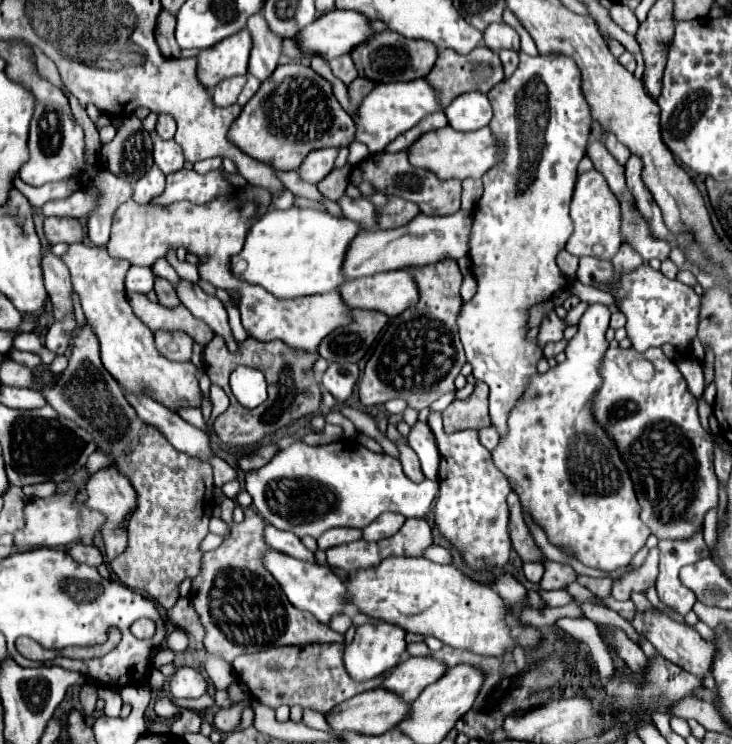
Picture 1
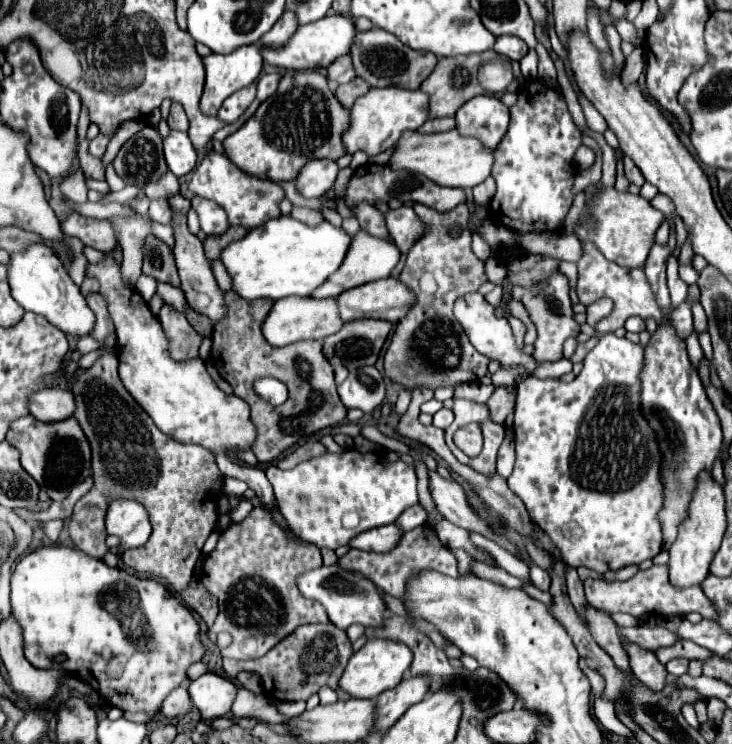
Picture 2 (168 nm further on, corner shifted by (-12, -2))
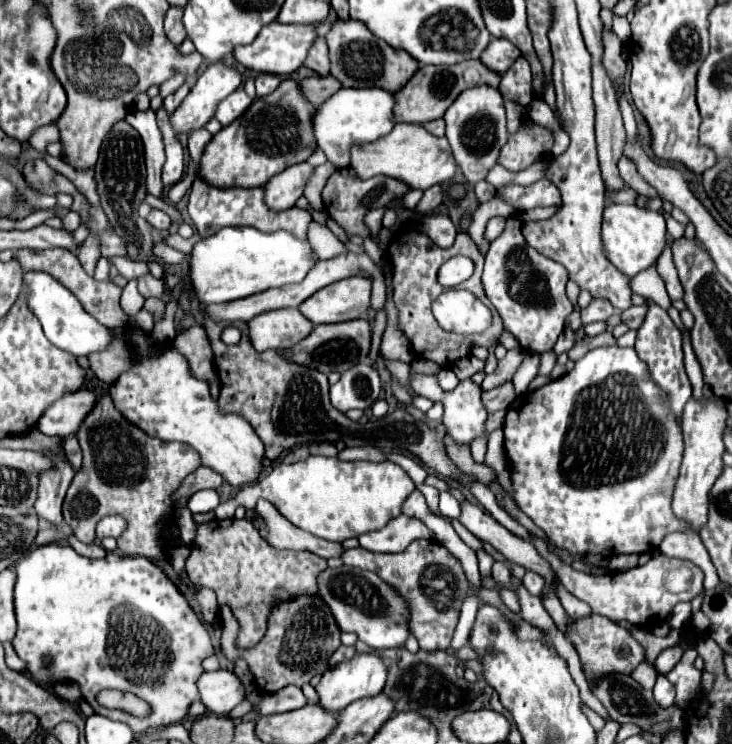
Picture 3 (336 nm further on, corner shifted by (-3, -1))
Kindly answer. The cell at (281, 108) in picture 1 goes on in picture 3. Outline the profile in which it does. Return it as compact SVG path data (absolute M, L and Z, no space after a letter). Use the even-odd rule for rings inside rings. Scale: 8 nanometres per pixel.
M287 78L281 82L281 86L271 92L269 96L255 98L253 104L247 108L247 112L237 118L233 124L221 128L211 142L205 146L199 162L199 178L203 178L211 186L239 186L239 188L255 188L263 186L271 176L283 172L291 164L305 162L313 150L315 150L315 138L313 138L313 114L315 106L311 106L305 96L301 94L301 88L295 80Z

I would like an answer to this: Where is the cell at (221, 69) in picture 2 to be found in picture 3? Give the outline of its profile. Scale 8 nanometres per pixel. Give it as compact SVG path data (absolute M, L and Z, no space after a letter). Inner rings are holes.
M223 58L221 62L209 64L207 70L197 78L197 82L195 82L195 86L191 88L191 92L187 94L187 98L179 104L179 108L177 108L173 114L169 114L171 128L175 130L177 136L181 136L181 134L191 134L193 130L203 128L203 126L213 118L219 102L239 88L239 84L241 84L241 74L239 74L237 70L233 70L233 64L235 64L235 58Z

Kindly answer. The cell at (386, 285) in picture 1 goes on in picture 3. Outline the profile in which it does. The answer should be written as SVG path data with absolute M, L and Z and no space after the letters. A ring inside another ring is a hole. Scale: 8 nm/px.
M363 276L343 278L317 290L307 302L299 306L301 314L307 316L315 326L365 318L371 306L371 282Z

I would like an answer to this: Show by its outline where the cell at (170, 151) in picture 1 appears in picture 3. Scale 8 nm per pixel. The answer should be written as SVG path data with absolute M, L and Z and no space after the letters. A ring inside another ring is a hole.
M163 106L157 110L157 124L159 124L161 132L163 132L165 152L167 152L167 160L165 160L161 178L163 178L163 184L167 188L171 188L183 176L183 170L185 170L185 152L181 148L179 138L175 136L175 132L169 126L169 114L167 114L167 110L163 110Z

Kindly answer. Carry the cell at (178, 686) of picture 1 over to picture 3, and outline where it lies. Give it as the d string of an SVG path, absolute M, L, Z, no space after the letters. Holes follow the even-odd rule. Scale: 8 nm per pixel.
M217 670L205 672L199 682L201 702L207 706L209 712L217 716L229 714L239 702L245 700L245 686L231 670Z

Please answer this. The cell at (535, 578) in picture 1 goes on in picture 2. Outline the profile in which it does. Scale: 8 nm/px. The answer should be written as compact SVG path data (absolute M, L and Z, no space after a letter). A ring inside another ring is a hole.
M532 565L532 567L530 567L530 579L532 579L532 583L534 583L538 589L548 591L548 587L550 587L550 577L548 577L548 573L546 573L542 567Z

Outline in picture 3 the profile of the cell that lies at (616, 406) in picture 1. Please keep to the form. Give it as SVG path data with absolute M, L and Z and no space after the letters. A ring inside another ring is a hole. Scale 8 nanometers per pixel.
M649 300L649 312L645 316L645 322L641 324L641 328L637 330L637 342L635 342L635 350L639 354L639 358L643 362L647 362L651 378L661 386L661 390L665 392L671 410L675 412L677 418L681 418L683 414L683 406L687 404L687 400L691 398L691 384L689 378L685 374L685 366L683 366L683 350L681 350L681 332L679 328L673 324L673 320L669 318L669 314L659 308L655 302Z

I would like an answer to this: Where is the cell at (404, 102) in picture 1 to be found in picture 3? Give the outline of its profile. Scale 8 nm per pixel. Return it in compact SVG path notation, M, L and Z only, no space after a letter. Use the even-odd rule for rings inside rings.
M341 88L315 112L315 140L327 160L337 168L349 166L349 146L353 142L373 142L393 128L395 98L381 88Z

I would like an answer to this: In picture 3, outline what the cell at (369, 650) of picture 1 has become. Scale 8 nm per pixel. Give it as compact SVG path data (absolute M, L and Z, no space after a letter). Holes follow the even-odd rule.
M357 654L355 658L329 668L321 676L319 684L315 686L317 696L319 696L319 706L323 706L327 712L339 712L355 700L377 696L385 686L385 678L387 678L387 666L379 656L375 656L375 654Z

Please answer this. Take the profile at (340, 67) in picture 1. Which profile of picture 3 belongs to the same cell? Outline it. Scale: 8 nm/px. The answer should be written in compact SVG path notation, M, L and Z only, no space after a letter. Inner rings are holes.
M315 38L305 62L307 68L315 70L319 76L327 76L329 74L329 48L325 44L325 38Z

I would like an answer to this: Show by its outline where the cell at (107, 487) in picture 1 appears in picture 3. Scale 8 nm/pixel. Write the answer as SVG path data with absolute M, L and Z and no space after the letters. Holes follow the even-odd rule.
M107 516L103 518L99 524L97 524L97 538L103 540L107 536L113 536L113 538L119 538L119 534L125 530L125 520L121 516Z

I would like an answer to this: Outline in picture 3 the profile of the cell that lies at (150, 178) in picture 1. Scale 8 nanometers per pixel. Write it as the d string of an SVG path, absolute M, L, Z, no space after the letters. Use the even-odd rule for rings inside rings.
M153 210L149 216L147 216L147 222L153 226L153 228L159 228L159 230L169 230L171 226L171 218L161 212L161 210Z

